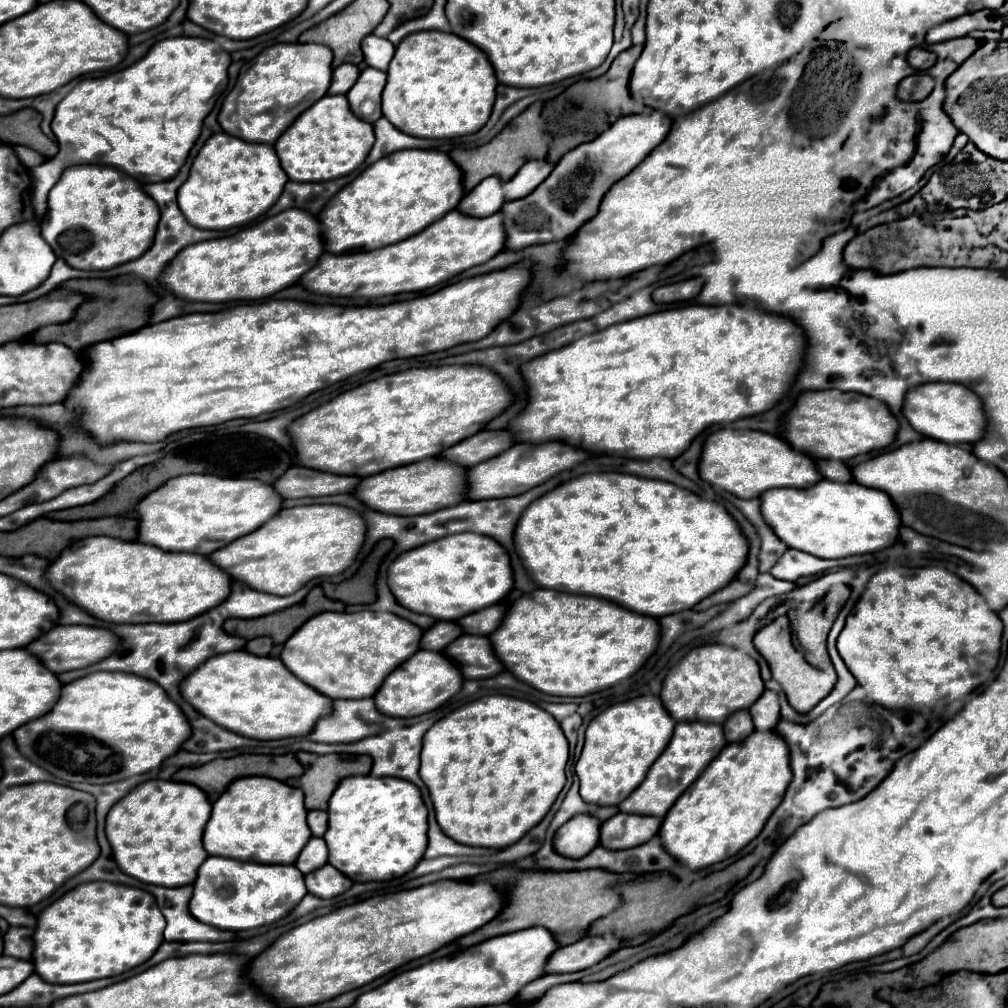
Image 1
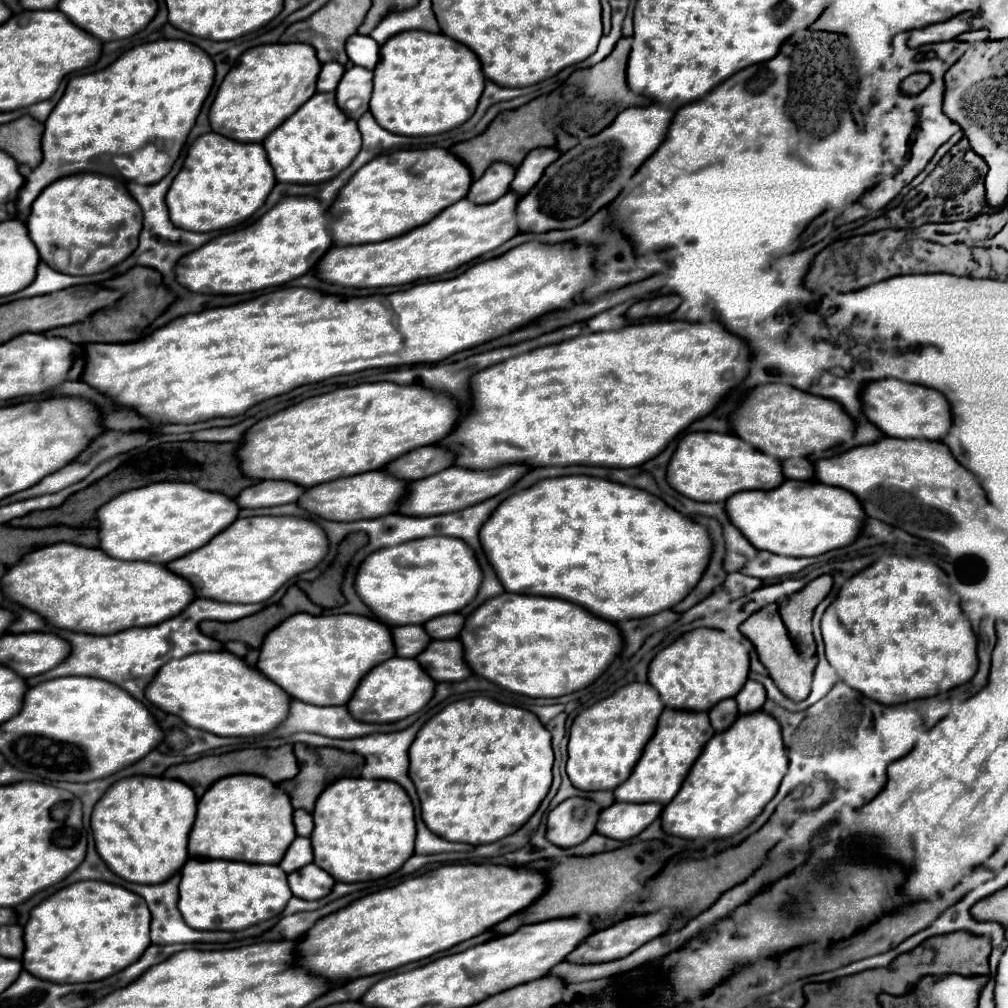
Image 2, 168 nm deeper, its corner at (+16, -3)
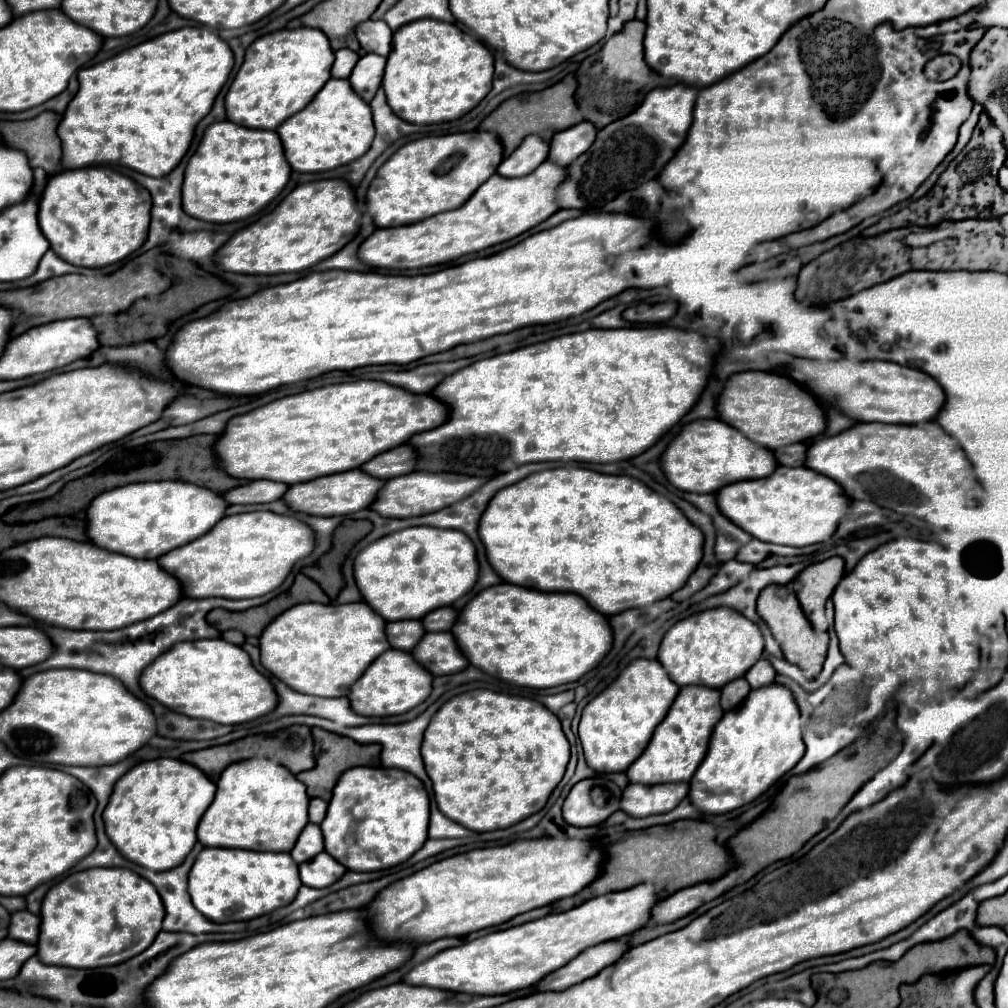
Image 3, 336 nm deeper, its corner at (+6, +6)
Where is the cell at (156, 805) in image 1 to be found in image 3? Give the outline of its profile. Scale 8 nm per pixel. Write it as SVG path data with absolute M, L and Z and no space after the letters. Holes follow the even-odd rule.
M158 758L130 768L116 784L102 814L106 834L122 858L154 872L170 870L196 844L196 826L214 798L216 786L192 764Z

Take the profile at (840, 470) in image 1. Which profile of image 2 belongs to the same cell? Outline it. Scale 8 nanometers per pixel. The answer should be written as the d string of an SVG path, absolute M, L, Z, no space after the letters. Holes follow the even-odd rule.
M784 459L782 461L782 471L786 479L800 479L808 481L814 477L814 467L808 459Z

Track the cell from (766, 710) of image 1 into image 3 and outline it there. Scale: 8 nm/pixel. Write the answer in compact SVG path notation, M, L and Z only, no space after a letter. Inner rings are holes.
M764 658L758 660L752 666L752 670L746 674L746 680L748 680L748 684L750 684L752 690L758 690L758 688L764 688L764 686L774 684L774 678L776 678L776 670Z

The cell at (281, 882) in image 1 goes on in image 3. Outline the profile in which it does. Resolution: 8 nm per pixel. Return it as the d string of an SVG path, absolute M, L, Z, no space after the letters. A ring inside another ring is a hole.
M204 848L188 878L192 904L212 922L252 920L290 904L298 888L298 864L286 852L250 852L234 848Z

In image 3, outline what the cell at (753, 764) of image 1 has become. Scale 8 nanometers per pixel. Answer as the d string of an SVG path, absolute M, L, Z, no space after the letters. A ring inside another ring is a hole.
M780 684L766 686L766 690L752 690L746 696L746 702L742 702L738 710L730 710L730 714L724 714L718 726L714 728L708 754L698 766L694 778L690 780L688 798L702 814L732 812L744 804L750 804L760 794L764 794L770 786L774 786L786 772L790 772L798 764L802 756L804 756L802 722L790 690Z

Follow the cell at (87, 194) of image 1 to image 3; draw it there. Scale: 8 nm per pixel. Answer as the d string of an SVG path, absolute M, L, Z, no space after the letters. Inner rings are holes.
M108 166L64 170L50 178L42 192L38 224L62 260L102 268L124 260L142 246L150 226L150 206L150 194L142 186Z

